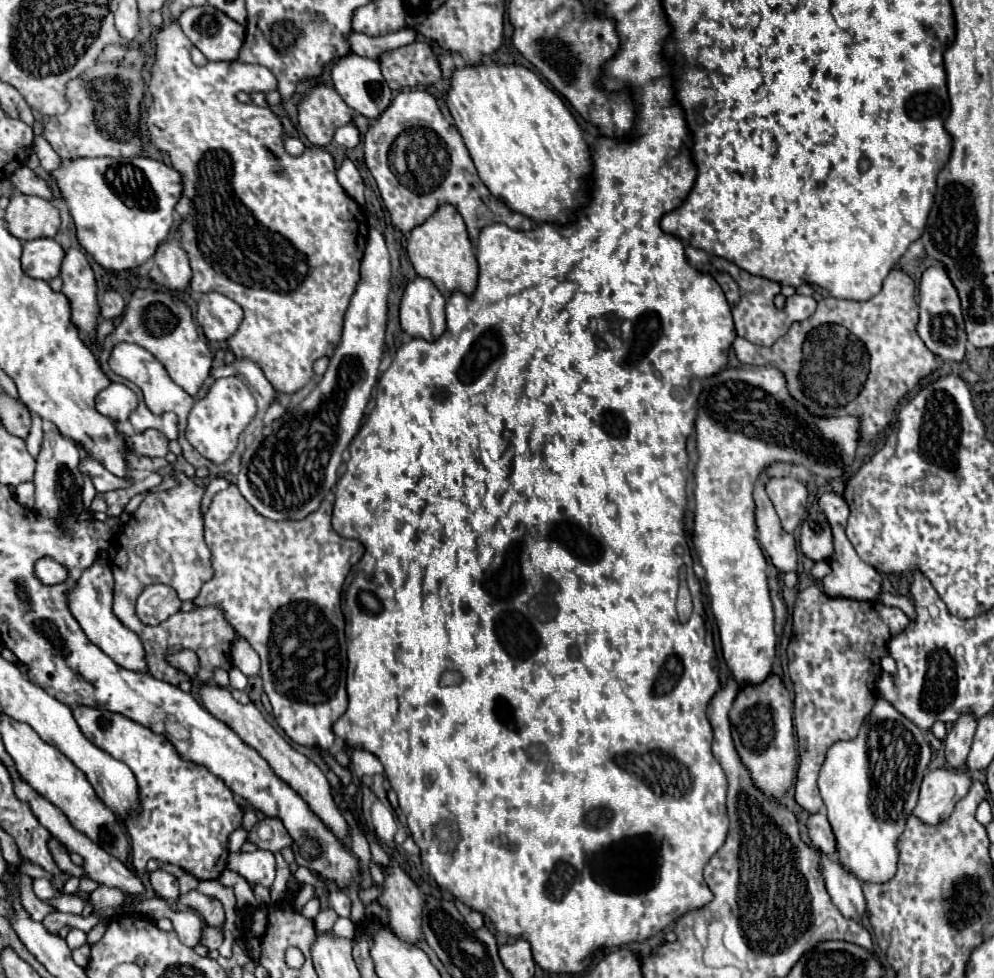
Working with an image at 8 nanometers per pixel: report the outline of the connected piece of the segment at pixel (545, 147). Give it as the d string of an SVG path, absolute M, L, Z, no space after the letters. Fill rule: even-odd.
M479 63L479 65L465 65L465 67L459 67L453 71L453 77L451 77L451 87L447 91L447 107L455 119L455 127L459 129L467 149L469 149L469 155L479 171L479 177L481 181L487 185L487 189L503 203L507 203L507 207L511 207L513 211L521 211L523 215L535 219L537 223L539 221L551 221L551 223L567 223L571 221L571 215L575 213L575 207L581 207L585 201L587 201L587 183L583 177L587 177L591 173L591 153L589 153L589 147L581 135L581 129L575 121L575 117L571 115L571 111L565 107L565 103L561 101L561 97L549 89L531 69L523 67L523 65L503 65L503 63Z

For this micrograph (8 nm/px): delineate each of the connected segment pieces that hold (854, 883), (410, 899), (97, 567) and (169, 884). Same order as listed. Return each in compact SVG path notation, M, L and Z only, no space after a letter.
M821 853L819 867L825 879L825 889L839 911L851 919L861 919L863 915L867 915L861 881L839 859L833 859L825 853Z
M397 861L381 865L381 871L385 873L385 883L377 903L387 909L393 933L407 943L415 943L415 939L421 939L423 895Z
M95 561L91 567L87 567L83 571L83 575L79 577L79 581L75 583L73 589L69 589L67 593L67 601L69 601L69 609L73 613L73 617L77 619L77 623L81 625L81 629L85 631L85 635L99 647L103 649L117 665L125 667L125 669L133 669L133 671L145 671L145 651L143 645L139 641L139 637L129 631L111 611L111 597L113 591L113 575L111 575L111 567L105 561L105 565L101 561Z
M153 871L151 873L151 887L165 901L177 901L179 899L177 881L175 881L173 875L169 875L165 871Z

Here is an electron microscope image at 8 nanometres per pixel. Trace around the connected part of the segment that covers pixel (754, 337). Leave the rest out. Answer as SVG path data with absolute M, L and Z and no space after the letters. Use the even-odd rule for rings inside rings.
M711 257L711 265L715 267L715 271L719 273L729 273L737 285L739 285L739 293L741 293L741 299L739 303L733 307L733 319L737 321L737 335L739 337L745 337L747 341L755 343L755 345L765 345L765 347L771 347L779 337L783 337L787 333L787 329L795 323L795 321L803 321L807 319L817 303L813 297L805 297L805 295L791 295L787 297L787 303L783 309L777 309L773 305L773 297L777 293L781 293L781 285L771 281L771 279L765 279L765 277L755 277L747 271L743 271L741 267L737 267L735 263L727 261L727 259L721 259L721 257Z

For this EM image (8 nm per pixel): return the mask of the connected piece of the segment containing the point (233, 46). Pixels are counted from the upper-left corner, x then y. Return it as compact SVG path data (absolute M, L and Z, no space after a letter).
M211 5L191 7L183 11L179 25L209 61L235 61L239 57L245 27L219 9Z

